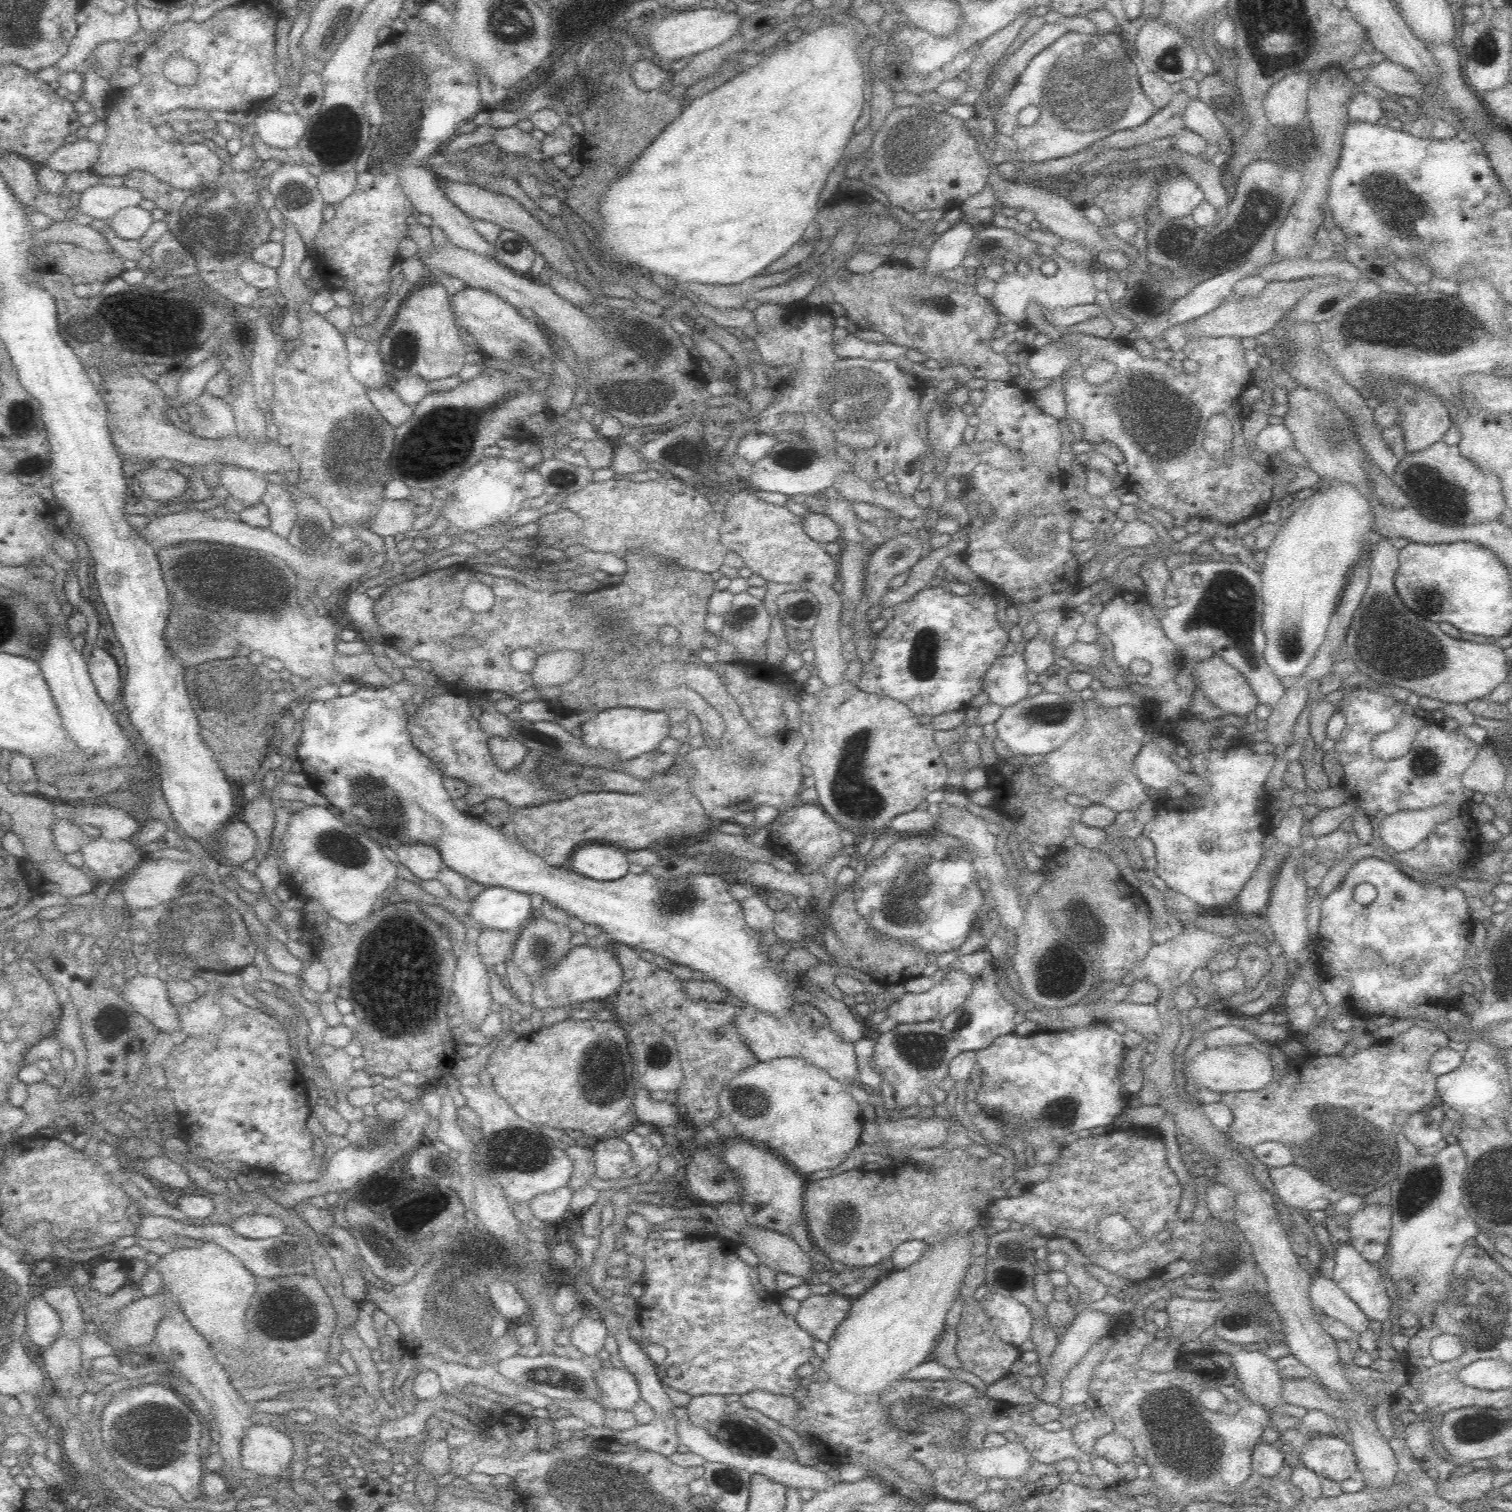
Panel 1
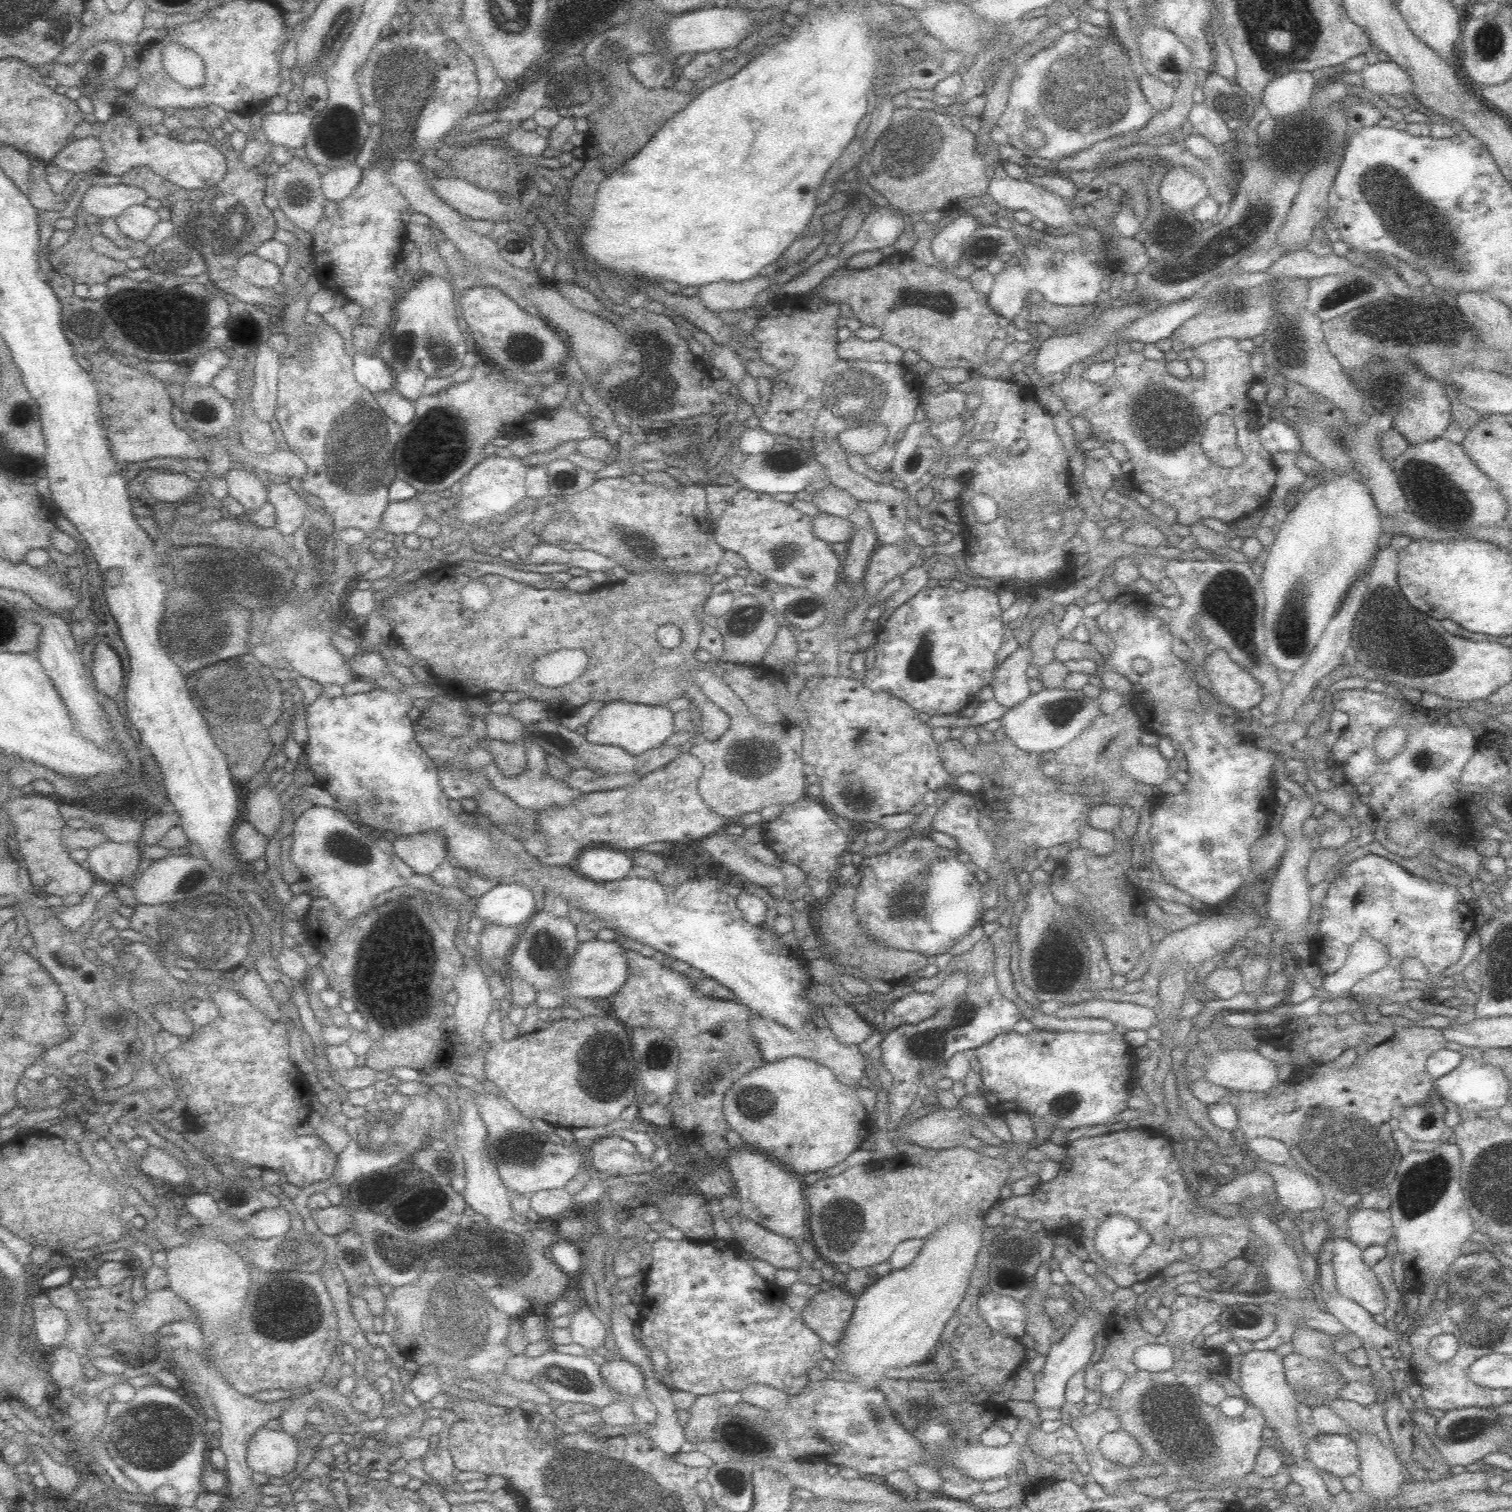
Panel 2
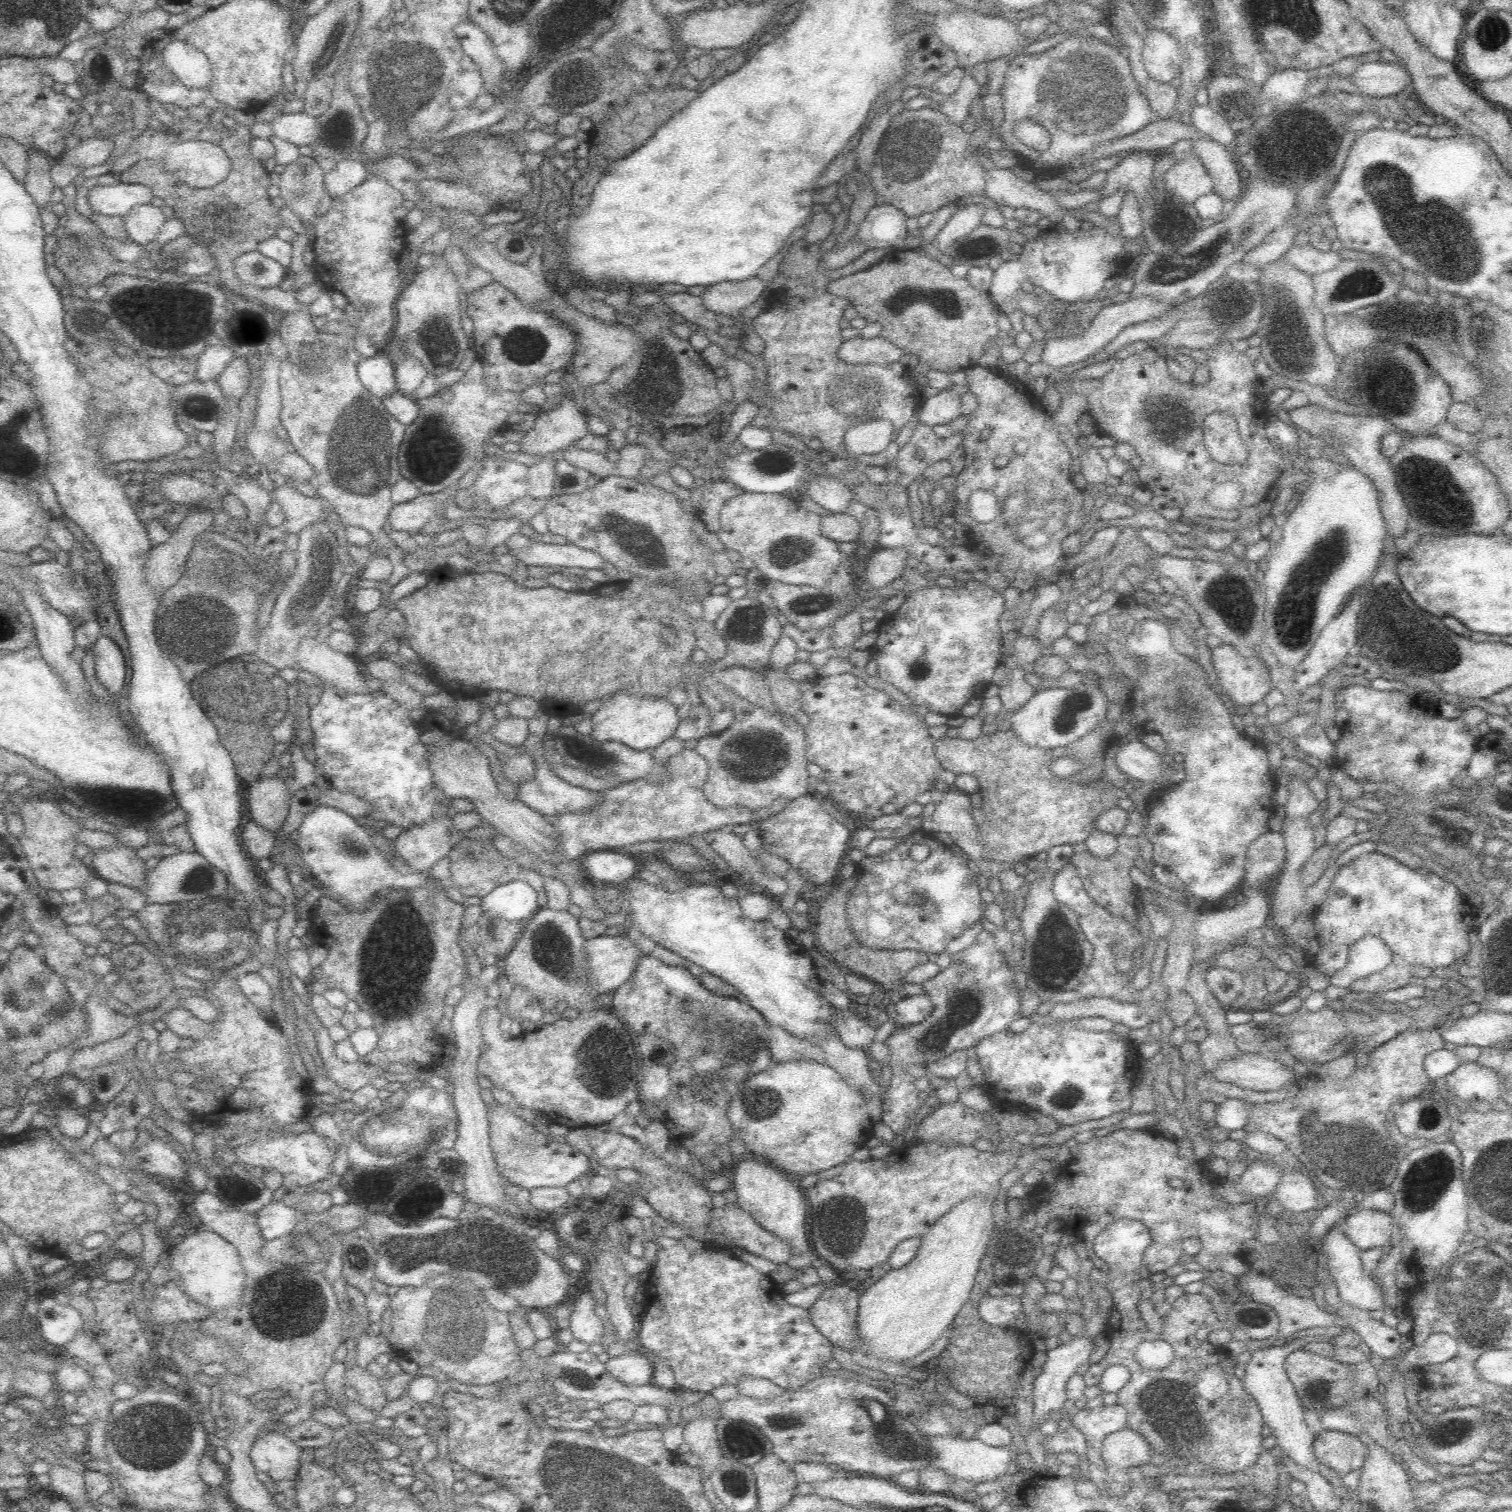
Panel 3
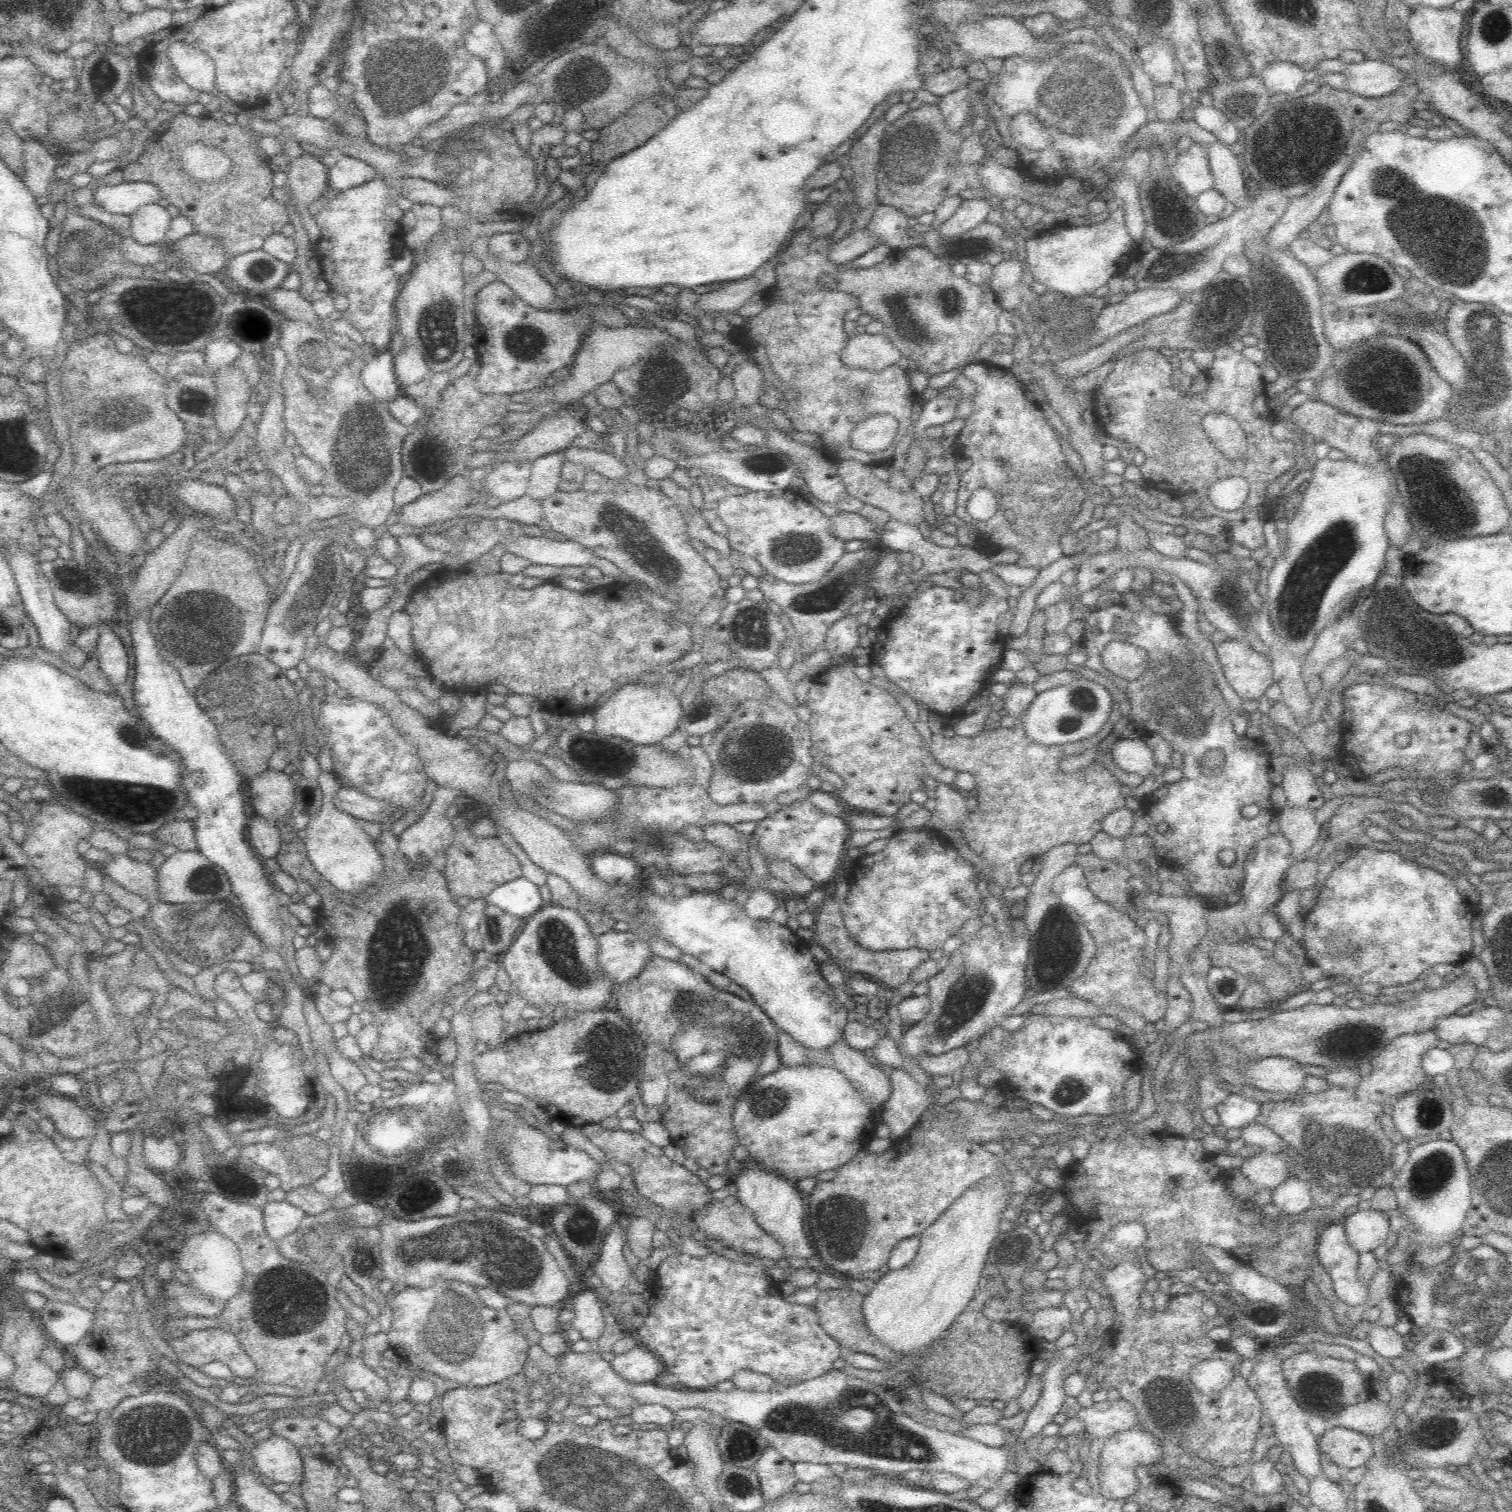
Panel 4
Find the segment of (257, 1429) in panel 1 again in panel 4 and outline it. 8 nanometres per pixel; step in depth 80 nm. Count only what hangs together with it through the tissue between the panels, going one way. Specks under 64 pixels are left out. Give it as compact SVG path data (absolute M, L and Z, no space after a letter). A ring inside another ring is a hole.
M272 1434L252 1446L254 1471L258 1476L289 1484L294 1489L302 1482L302 1457L299 1451L300 1448L287 1438Z

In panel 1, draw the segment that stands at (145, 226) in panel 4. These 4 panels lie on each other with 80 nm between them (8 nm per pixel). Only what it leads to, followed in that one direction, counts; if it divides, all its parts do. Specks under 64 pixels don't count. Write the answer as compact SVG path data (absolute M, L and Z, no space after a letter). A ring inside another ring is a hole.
M139 205L129 206L120 209L110 218L111 228L120 238L139 240L150 229L154 223L149 210Z

